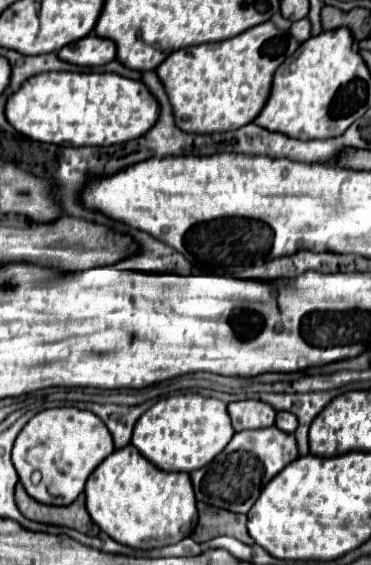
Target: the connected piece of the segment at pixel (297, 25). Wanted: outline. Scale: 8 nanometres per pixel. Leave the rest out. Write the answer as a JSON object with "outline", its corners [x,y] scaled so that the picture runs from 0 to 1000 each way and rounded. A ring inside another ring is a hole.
{"outline":[[[806,34],[806,37],[784,41],[779,58],[784,58],[806,76],[827,73],[827,69],[838,65],[838,41],[833,41],[833,34]]]}

